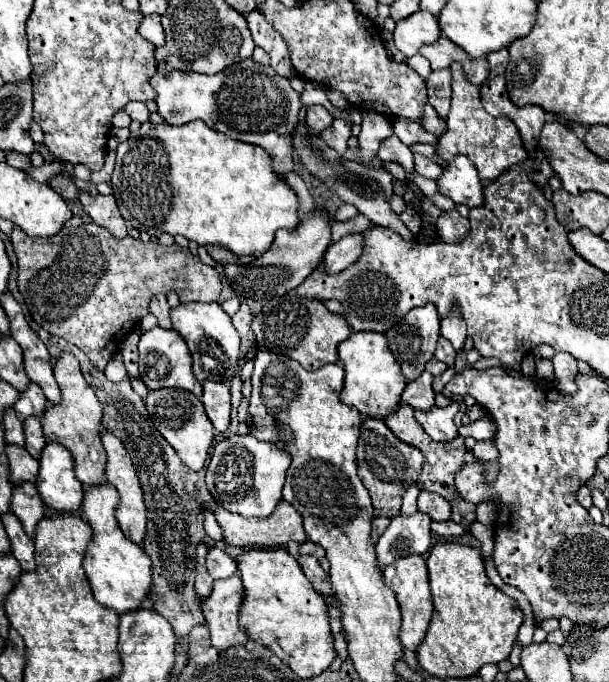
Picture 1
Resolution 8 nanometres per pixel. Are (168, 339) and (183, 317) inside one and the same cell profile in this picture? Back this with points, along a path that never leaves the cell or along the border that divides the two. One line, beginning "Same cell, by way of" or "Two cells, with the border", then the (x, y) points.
Two cells, with the border (173, 329), (186, 341), (193, 358), (192, 370), (194, 376), (196, 380), (203, 383)

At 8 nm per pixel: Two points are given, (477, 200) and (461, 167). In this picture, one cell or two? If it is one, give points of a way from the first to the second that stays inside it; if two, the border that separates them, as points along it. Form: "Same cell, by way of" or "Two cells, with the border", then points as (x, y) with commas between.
Same cell, by way of (476, 193)

